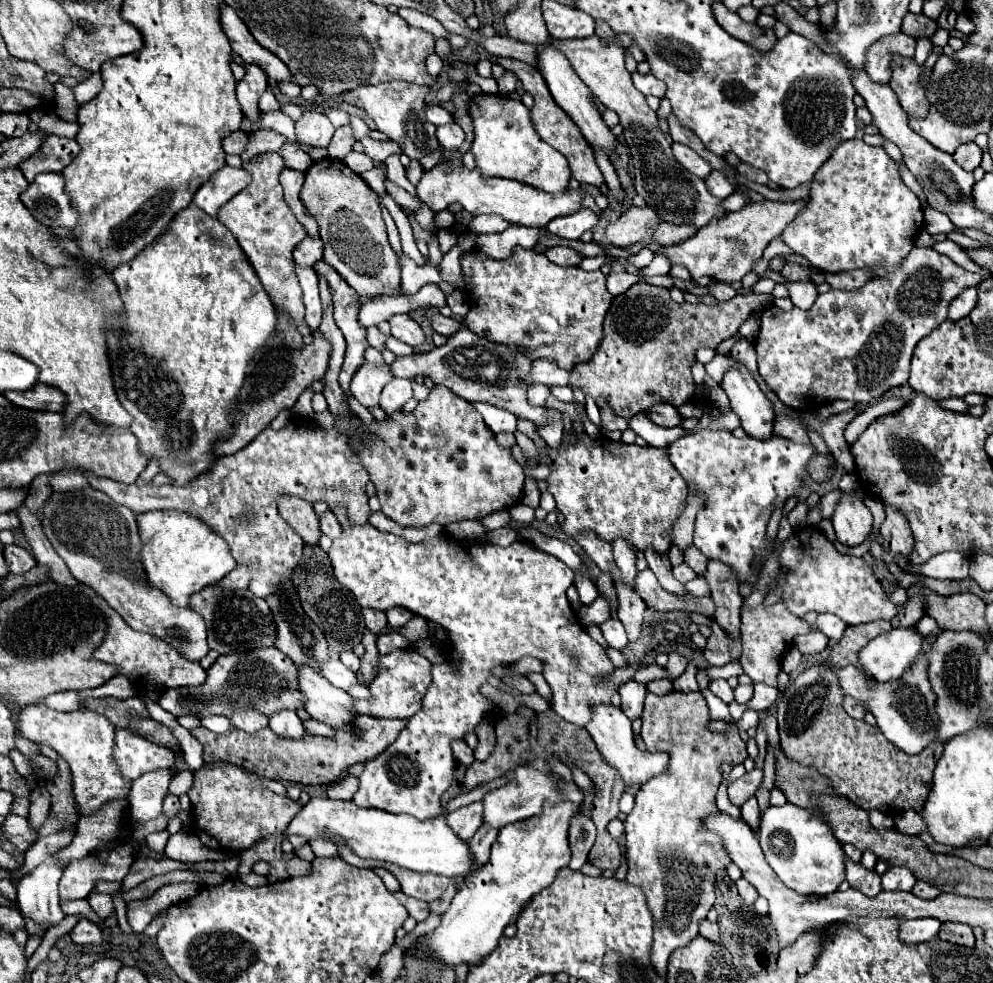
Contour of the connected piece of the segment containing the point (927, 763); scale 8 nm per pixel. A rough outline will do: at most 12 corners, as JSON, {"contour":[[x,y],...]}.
{"contour":[[926,615],[848,627],[776,709],[782,751],[864,811],[924,807],[944,745],[896,749],[840,705],[838,667],[890,627]]}

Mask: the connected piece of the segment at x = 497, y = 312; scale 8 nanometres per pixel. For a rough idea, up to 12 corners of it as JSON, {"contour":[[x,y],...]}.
{"contour":[[516,247],[460,259],[464,323],[560,367],[602,343],[602,271]]}

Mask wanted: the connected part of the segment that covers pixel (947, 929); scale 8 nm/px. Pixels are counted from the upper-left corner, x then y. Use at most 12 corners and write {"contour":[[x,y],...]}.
{"contour":[[944,923],[942,941],[974,947],[974,933],[964,923]]}

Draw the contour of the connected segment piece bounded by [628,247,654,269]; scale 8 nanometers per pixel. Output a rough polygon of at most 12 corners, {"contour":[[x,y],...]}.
{"contour":[[644,247],[638,255],[628,257],[630,263],[644,269],[654,259],[654,253]]}

